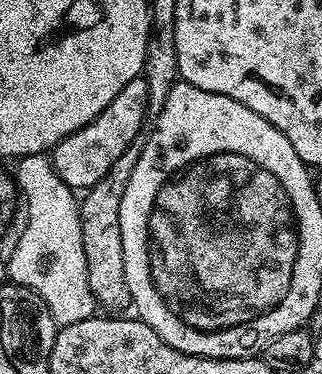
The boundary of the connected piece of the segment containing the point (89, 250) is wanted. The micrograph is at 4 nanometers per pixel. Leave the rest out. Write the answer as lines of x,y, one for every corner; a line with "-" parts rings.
140,141
131,143
127,152
123,152
123,156
119,156
119,160
115,160
115,164
111,164
107,176
103,176
103,180
99,180
99,184
95,184
90,190
84,191
79,202
81,227
83,228
83,252
87,256
87,264
89,265
91,292
98,303
102,307
106,306
109,309
106,311
109,312
124,311
121,309
124,306
128,307
131,302
127,280
125,279
125,269
123,268
123,232
119,228
119,204
123,200
123,191
127,188
127,180
131,180
131,168
135,168
135,160
139,160
141,155
141,147

